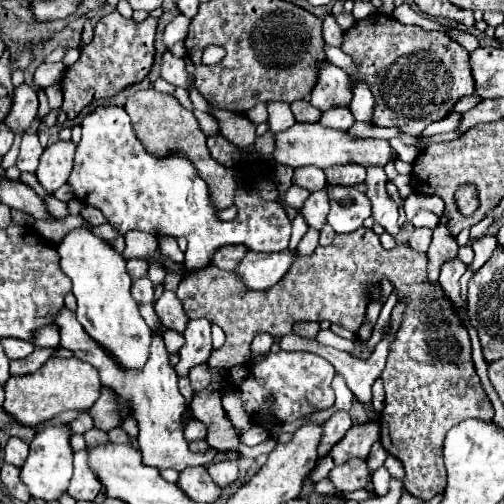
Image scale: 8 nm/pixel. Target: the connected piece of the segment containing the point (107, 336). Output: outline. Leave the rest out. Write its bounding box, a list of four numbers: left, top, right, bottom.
[58,226,152,370]

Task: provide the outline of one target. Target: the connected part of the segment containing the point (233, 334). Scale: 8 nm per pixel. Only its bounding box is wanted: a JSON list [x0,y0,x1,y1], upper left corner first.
[176,226,494,500]

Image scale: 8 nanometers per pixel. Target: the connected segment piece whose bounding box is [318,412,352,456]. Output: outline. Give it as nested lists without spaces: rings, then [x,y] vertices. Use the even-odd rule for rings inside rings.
[[[336,412],[330,420],[326,420],[322,424],[324,434],[322,434],[322,440],[318,446],[318,456],[326,456],[332,450],[332,446],[344,438],[344,434],[350,426],[352,426],[352,420],[350,420],[348,412]]]

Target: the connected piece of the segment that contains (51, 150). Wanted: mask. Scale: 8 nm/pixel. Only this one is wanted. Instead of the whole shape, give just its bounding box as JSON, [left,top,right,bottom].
[36,142,74,194]

